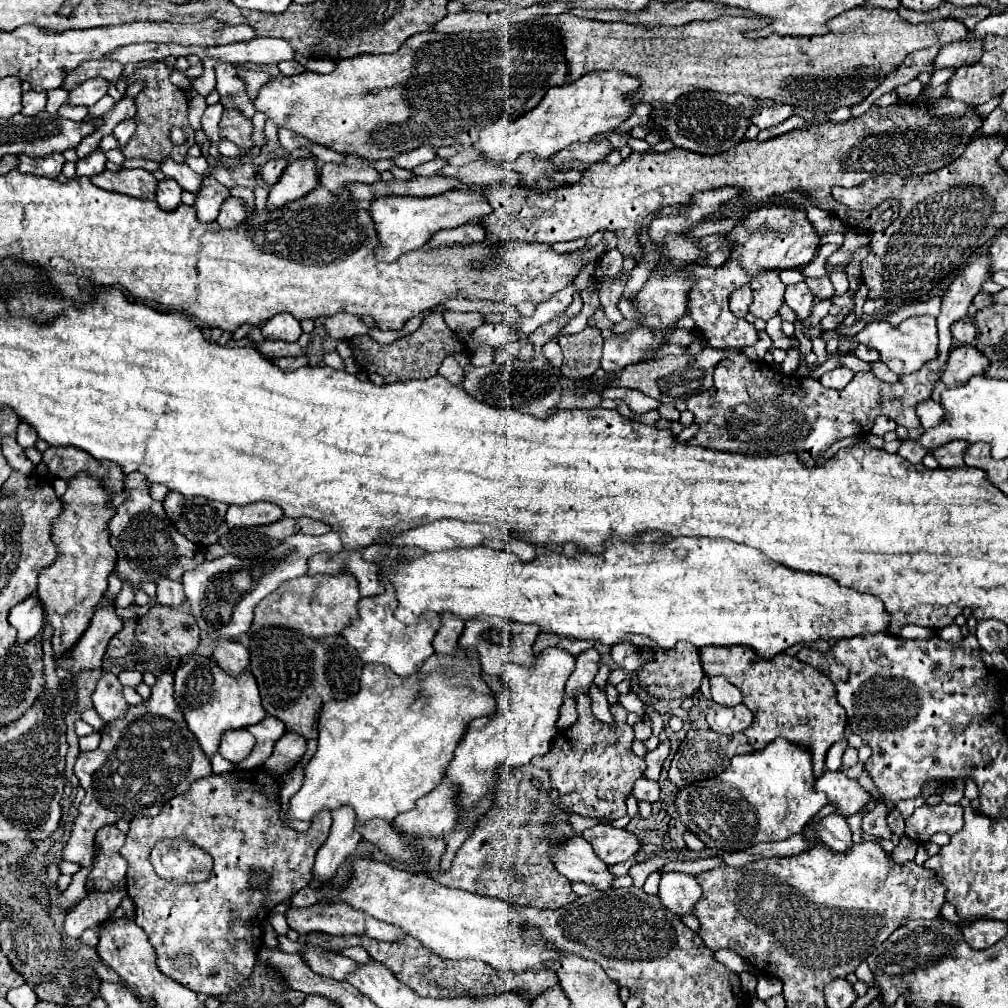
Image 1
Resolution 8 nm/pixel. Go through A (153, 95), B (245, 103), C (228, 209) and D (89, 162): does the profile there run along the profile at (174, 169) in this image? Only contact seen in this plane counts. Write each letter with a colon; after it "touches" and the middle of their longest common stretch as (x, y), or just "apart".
A: touches (173, 161)
B: apart
C: apart
D: apart

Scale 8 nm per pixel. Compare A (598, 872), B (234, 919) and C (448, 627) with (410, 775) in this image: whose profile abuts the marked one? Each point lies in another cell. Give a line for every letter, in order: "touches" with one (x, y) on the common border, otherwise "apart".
A: apart
B: touches (321, 812)
C: touches (447, 655)

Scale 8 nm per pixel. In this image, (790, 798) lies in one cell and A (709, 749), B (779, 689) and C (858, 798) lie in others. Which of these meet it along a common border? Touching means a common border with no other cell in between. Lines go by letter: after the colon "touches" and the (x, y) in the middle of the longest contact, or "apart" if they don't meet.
A: touches (717, 774)
B: touches (794, 744)
C: touches (820, 791)

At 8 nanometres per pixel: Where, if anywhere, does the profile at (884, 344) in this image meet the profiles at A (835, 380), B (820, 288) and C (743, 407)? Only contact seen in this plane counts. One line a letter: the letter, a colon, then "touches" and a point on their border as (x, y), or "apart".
A: apart
B: apart
C: touches (929, 360)

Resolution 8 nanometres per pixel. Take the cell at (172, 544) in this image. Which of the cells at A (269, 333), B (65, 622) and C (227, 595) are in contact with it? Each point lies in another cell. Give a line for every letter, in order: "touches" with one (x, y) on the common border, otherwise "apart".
A: apart
B: touches (109, 540)
C: touches (192, 569)

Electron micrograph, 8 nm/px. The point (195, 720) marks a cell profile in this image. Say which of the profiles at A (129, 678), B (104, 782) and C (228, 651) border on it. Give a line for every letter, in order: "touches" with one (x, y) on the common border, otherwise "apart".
A: apart
B: touches (185, 720)
C: touches (226, 671)

